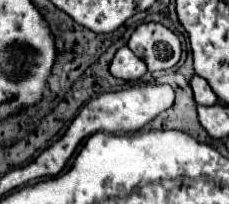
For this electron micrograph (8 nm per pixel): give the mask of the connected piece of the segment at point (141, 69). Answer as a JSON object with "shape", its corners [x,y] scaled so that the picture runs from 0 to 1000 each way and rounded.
{"shape":[[[541,225],[507,255],[480,314],[480,363],[524,392],[603,392],[638,363],[638,314],[585,255],[568,255],[559,225]]]}

